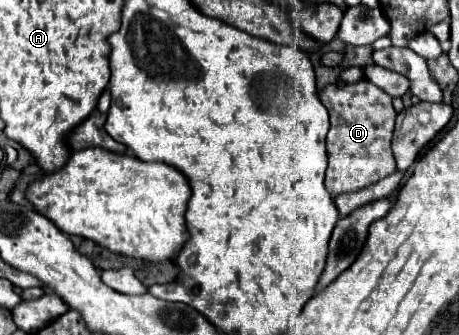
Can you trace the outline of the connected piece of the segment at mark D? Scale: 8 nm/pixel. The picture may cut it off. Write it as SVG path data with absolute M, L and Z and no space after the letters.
M360 80L358 84L328 84L320 92L320 100L328 110L332 124L326 138L326 190L332 196L340 196L348 192L358 192L390 176L396 170L390 150L390 138L396 120L392 98L368 80Z

